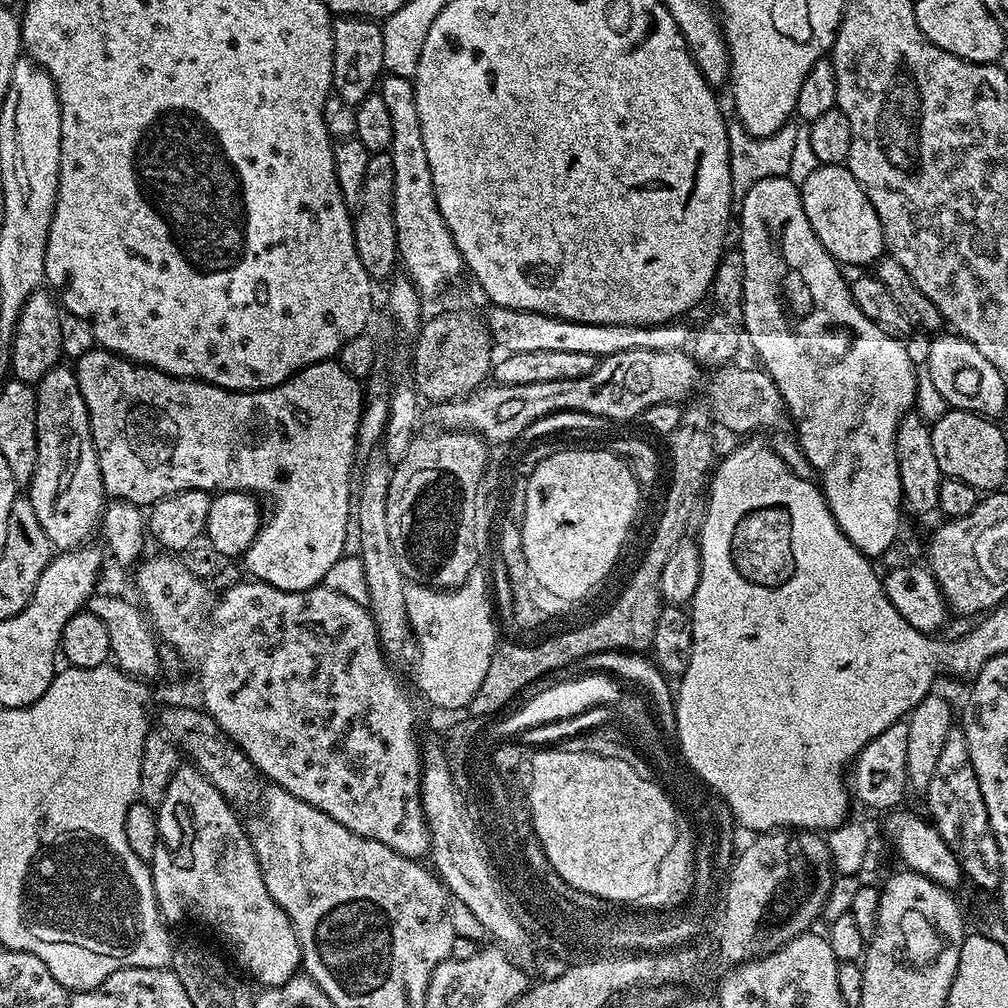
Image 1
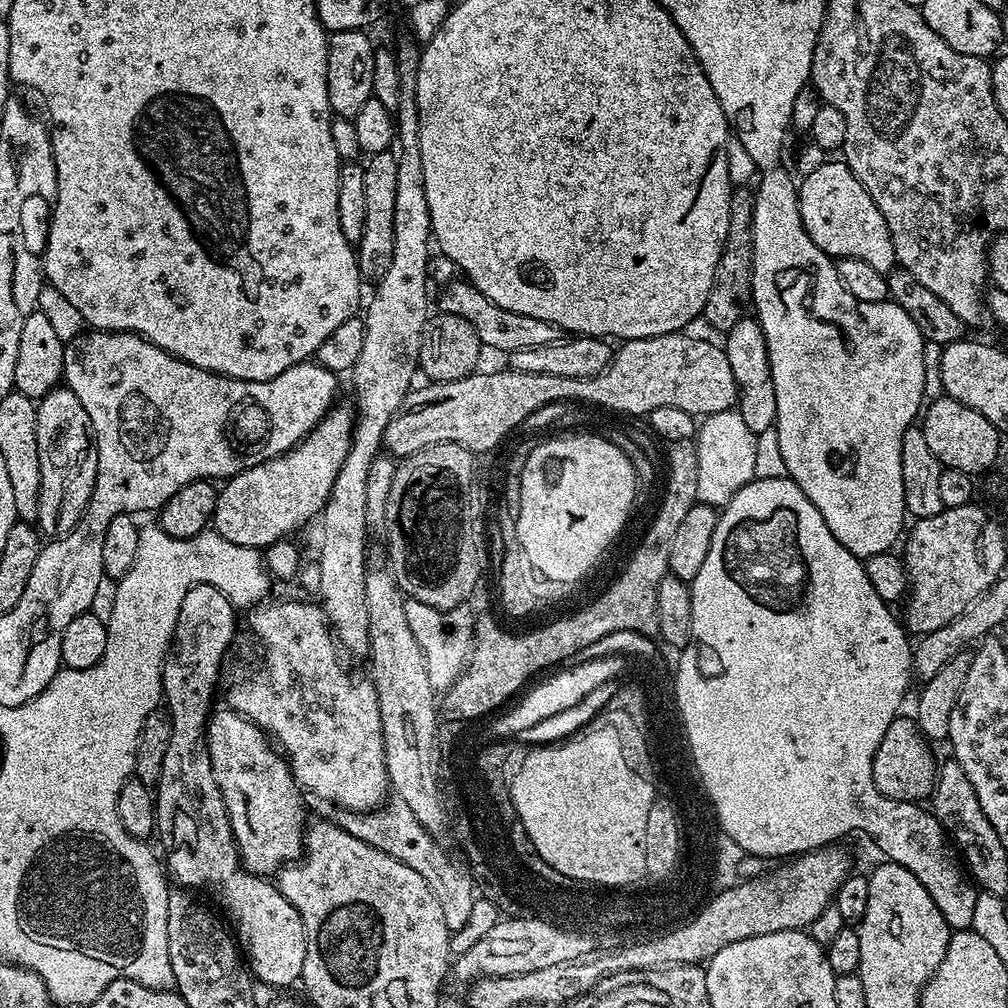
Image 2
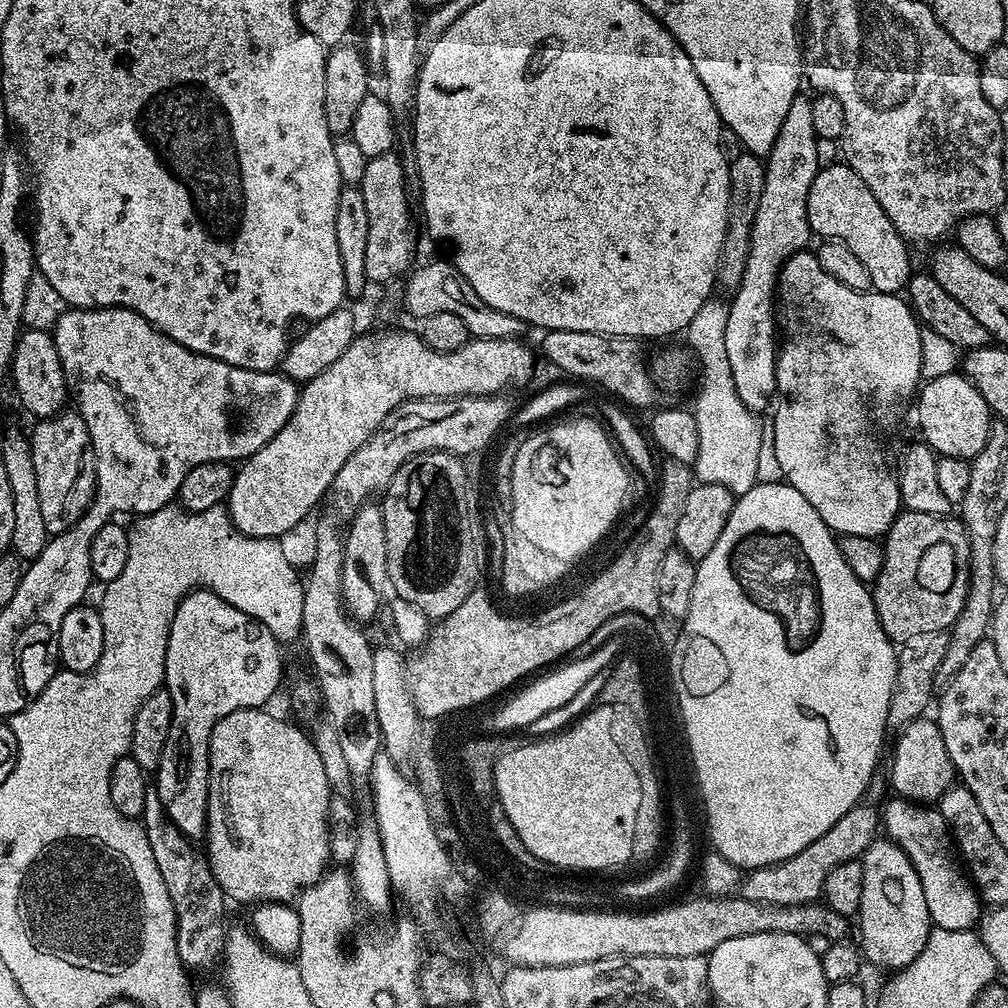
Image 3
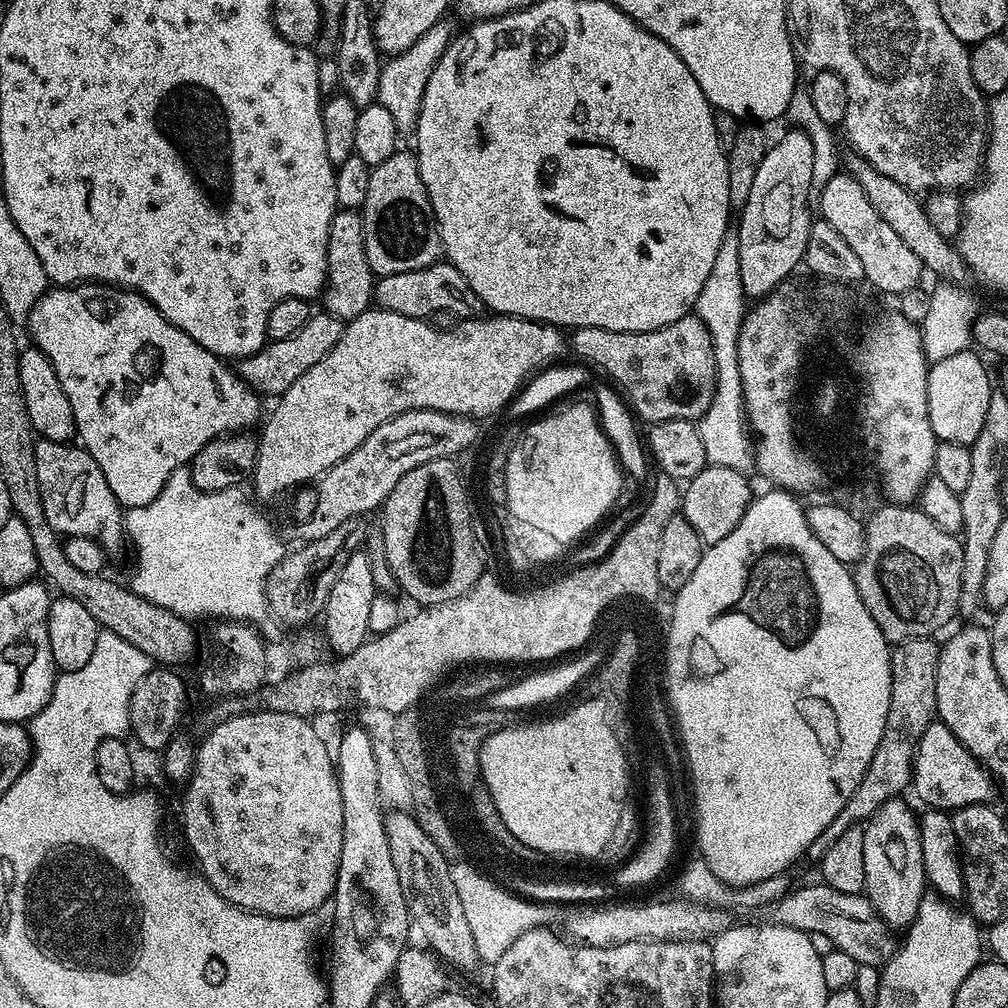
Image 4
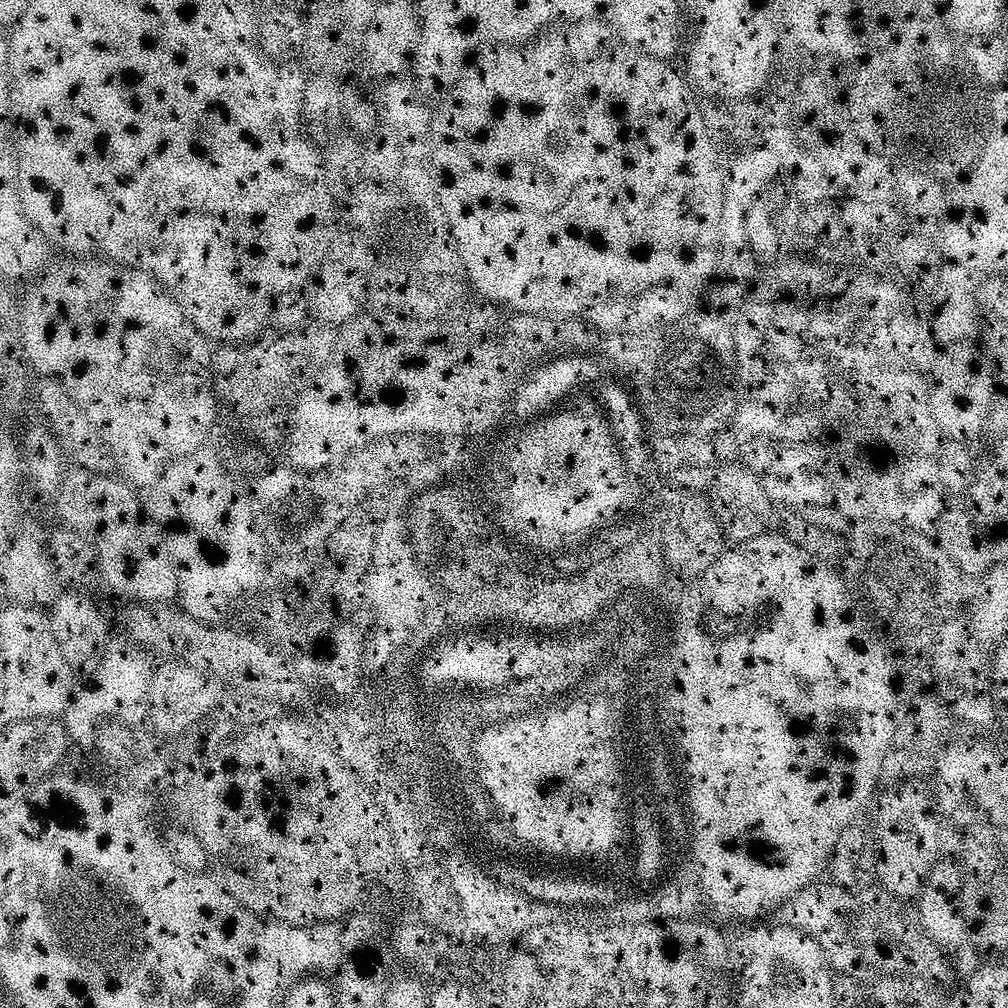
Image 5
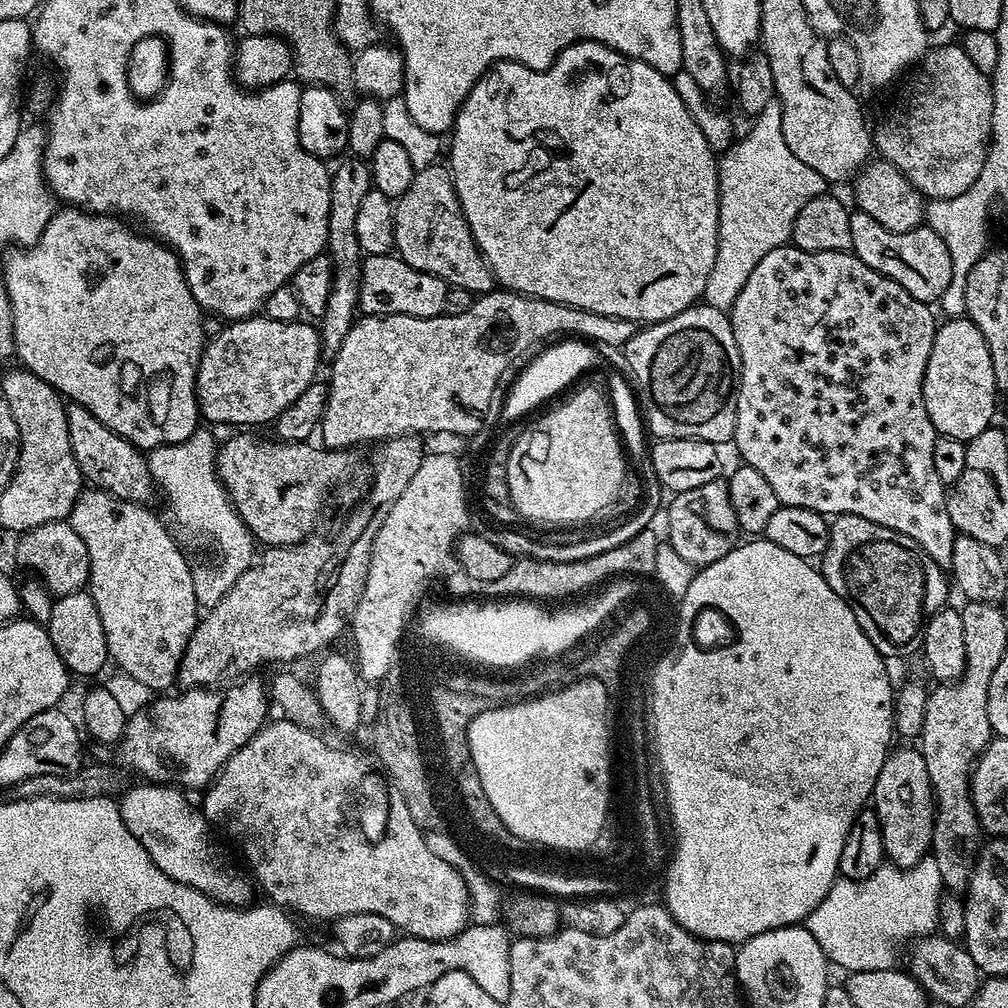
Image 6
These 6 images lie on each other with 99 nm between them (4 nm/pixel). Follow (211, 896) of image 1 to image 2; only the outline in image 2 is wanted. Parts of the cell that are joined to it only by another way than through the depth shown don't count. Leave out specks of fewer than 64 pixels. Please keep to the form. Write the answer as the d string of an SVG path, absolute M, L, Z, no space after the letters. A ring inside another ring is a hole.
M194 584L186 592L179 607L178 622L174 634L174 651L164 662L164 694L166 711L172 720L170 747L166 750L166 759L162 762L160 781L154 786L156 798L156 830L160 844L164 847L162 860L177 885L188 890L201 888L209 892L222 907L228 911L227 919L232 919L235 939L242 949L243 959L251 975L259 983L267 984L273 990L288 988L297 983L306 962L306 930L302 918L294 906L280 893L271 879L256 876L242 867L240 851L236 848L234 834L230 830L230 818L226 802L218 790L214 770L210 766L208 749L208 722L214 711L212 699L216 696L216 683L220 680L220 667L224 664L224 654L229 650L236 634L237 609L220 590L209 584Z

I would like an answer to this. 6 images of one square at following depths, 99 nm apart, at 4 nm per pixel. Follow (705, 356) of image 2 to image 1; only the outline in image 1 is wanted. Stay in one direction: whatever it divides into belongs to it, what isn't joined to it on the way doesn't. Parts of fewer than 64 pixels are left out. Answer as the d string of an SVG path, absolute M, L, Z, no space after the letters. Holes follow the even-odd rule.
M622 350L613 356L605 356L597 363L590 374L582 378L562 378L554 382L526 382L526 386L506 386L495 382L485 383L461 400L445 400L437 403L432 416L439 427L454 432L475 432L493 445L504 444L507 440L519 441L531 423L560 411L584 411L586 414L603 416L608 422L613 420L632 420L643 417L650 406L662 402L680 404L696 388L701 369L687 351L670 350ZM721 366L711 373L706 404L715 423L719 427L721 424L728 432L764 432L774 427L780 419L785 419L784 399L778 386L774 386L770 374L760 366L736 367Z

